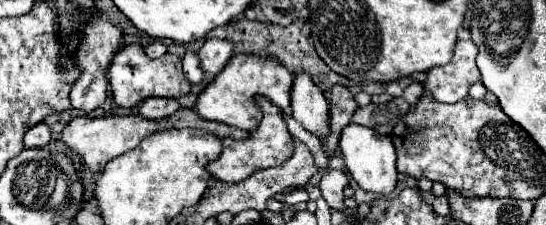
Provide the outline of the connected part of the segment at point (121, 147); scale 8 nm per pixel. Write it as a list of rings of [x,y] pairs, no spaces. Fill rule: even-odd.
[[[180,108],[178,112],[174,112],[172,116],[166,116],[166,118],[162,118],[162,120],[146,120],[146,118],[142,118],[140,114],[130,114],[130,116],[106,116],[106,118],[78,116],[78,118],[70,120],[70,122],[64,126],[60,140],[62,140],[64,148],[66,148],[66,152],[70,152],[72,156],[80,156],[82,164],[86,164],[92,172],[102,172],[104,166],[106,166],[112,158],[116,158],[116,156],[120,156],[120,154],[132,150],[132,148],[138,146],[146,136],[150,136],[150,134],[154,134],[154,132],[160,132],[160,130],[172,130],[172,128],[200,128],[200,130],[204,130],[204,132],[212,132],[212,134],[218,136],[218,138],[246,138],[246,136],[248,136],[248,132],[242,132],[242,130],[238,130],[238,128],[232,128],[232,126],[226,126],[226,124],[220,124],[220,122],[202,120],[202,118],[198,118],[192,110]]]

